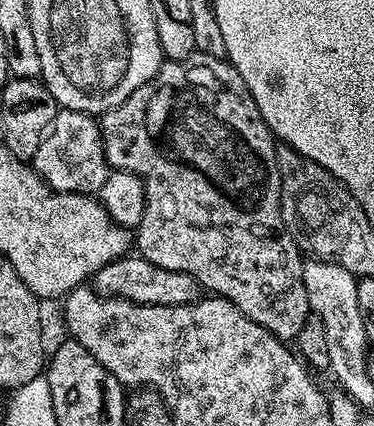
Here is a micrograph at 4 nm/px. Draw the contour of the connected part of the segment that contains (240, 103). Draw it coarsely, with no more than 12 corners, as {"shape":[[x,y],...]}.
{"shape":[[221,58],[101,115],[136,250],[290,344],[276,139]]}

